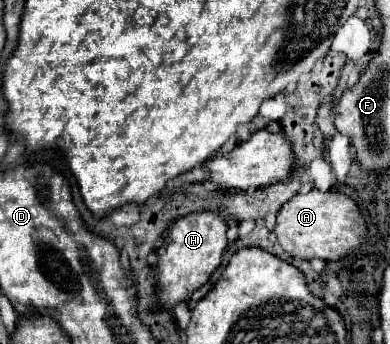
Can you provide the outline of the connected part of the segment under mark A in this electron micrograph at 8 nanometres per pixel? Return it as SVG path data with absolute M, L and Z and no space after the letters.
M311 189L309 193L305 195L295 195L291 197L277 213L277 223L275 223L275 229L273 233L277 235L277 243L291 255L291 257L297 257L297 259L313 259L313 257L319 257L323 261L337 261L341 257L345 257L349 251L355 251L363 241L365 241L365 233L367 233L367 227L363 223L363 215L357 207L357 203L347 197L347 195L341 195L341 193L335 193L335 191L327 191L327 193L321 193L319 189Z

